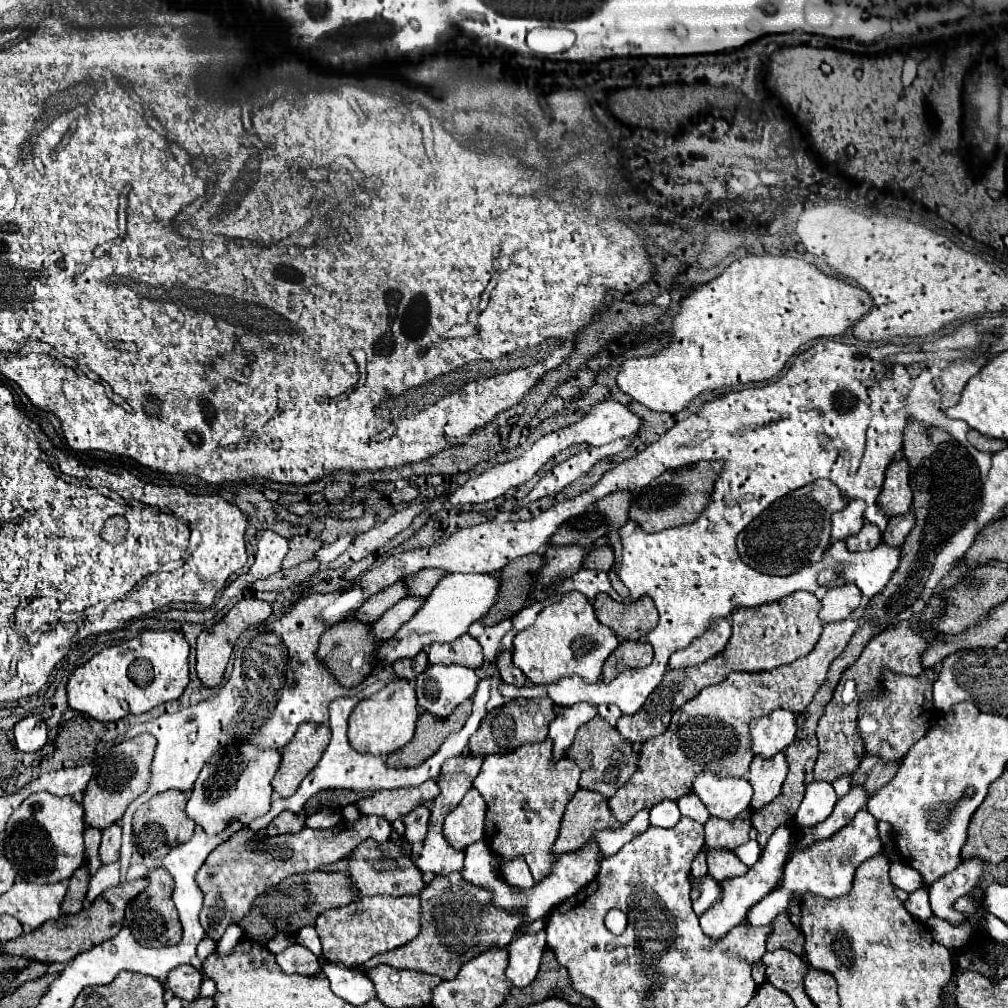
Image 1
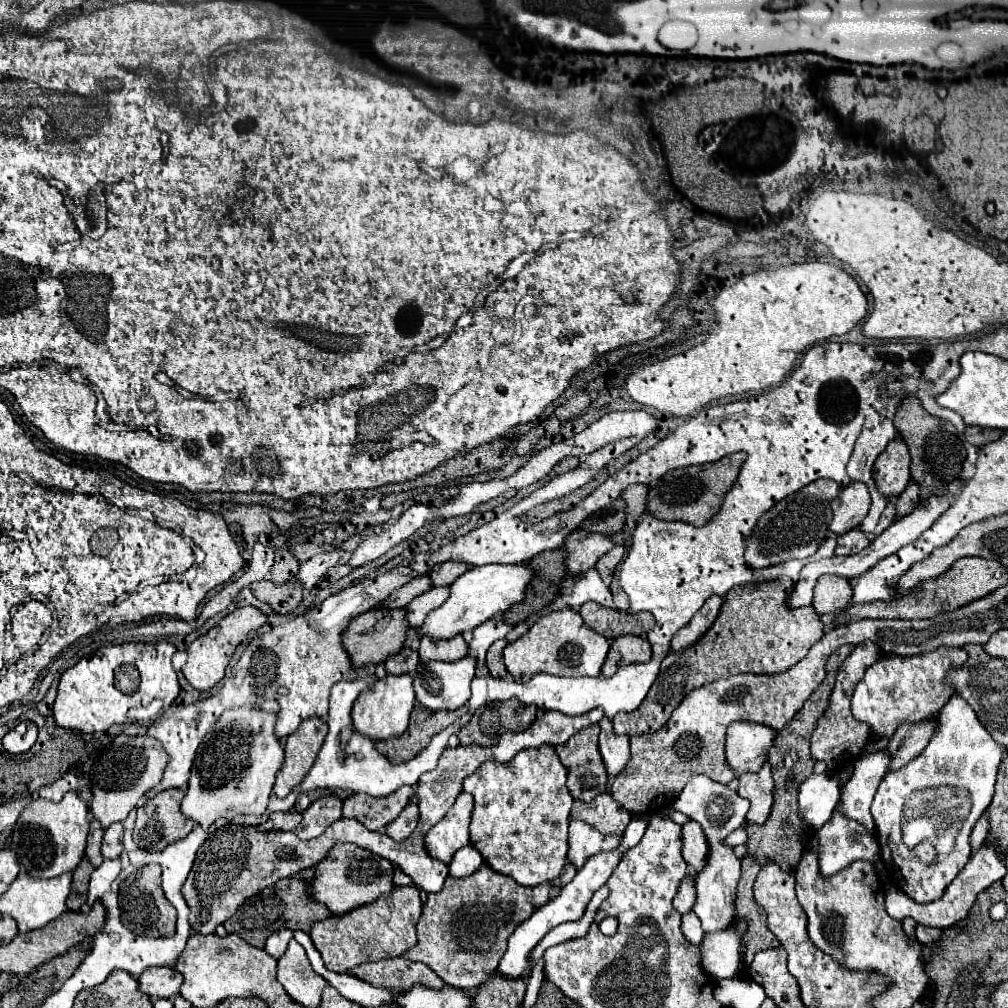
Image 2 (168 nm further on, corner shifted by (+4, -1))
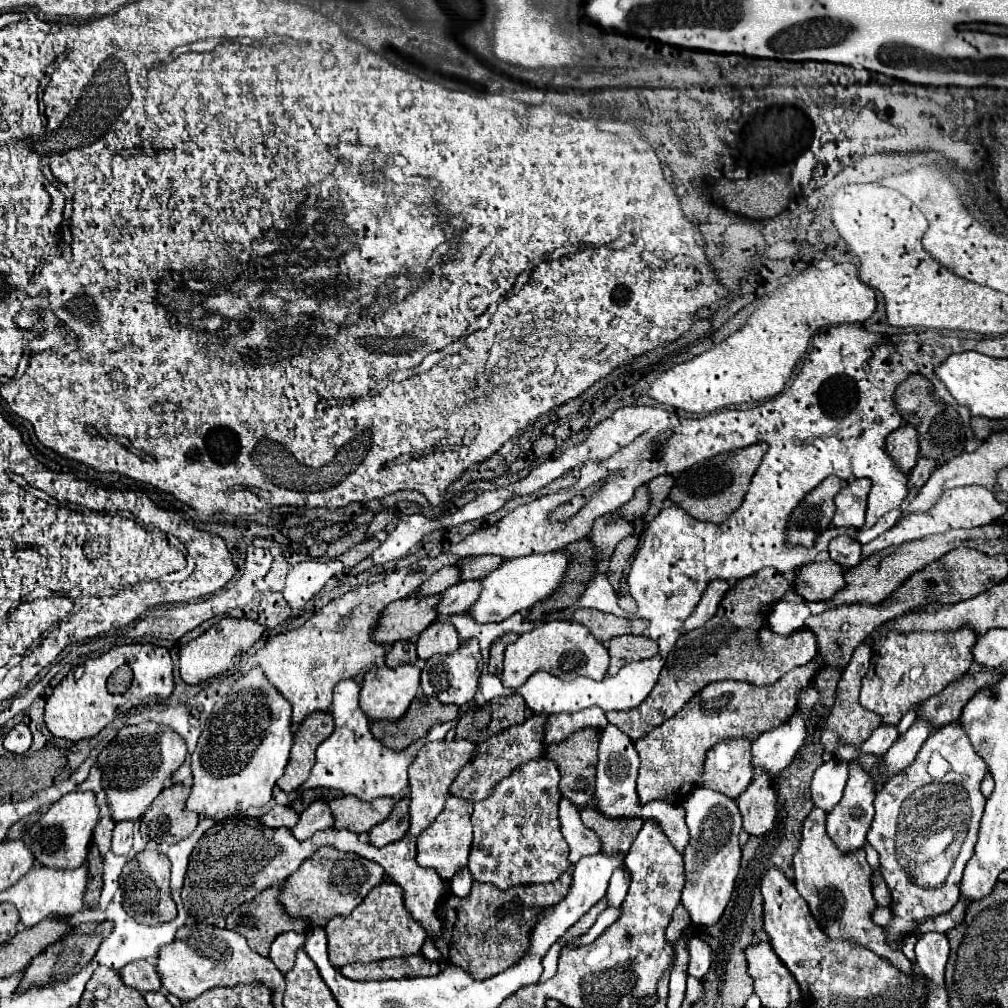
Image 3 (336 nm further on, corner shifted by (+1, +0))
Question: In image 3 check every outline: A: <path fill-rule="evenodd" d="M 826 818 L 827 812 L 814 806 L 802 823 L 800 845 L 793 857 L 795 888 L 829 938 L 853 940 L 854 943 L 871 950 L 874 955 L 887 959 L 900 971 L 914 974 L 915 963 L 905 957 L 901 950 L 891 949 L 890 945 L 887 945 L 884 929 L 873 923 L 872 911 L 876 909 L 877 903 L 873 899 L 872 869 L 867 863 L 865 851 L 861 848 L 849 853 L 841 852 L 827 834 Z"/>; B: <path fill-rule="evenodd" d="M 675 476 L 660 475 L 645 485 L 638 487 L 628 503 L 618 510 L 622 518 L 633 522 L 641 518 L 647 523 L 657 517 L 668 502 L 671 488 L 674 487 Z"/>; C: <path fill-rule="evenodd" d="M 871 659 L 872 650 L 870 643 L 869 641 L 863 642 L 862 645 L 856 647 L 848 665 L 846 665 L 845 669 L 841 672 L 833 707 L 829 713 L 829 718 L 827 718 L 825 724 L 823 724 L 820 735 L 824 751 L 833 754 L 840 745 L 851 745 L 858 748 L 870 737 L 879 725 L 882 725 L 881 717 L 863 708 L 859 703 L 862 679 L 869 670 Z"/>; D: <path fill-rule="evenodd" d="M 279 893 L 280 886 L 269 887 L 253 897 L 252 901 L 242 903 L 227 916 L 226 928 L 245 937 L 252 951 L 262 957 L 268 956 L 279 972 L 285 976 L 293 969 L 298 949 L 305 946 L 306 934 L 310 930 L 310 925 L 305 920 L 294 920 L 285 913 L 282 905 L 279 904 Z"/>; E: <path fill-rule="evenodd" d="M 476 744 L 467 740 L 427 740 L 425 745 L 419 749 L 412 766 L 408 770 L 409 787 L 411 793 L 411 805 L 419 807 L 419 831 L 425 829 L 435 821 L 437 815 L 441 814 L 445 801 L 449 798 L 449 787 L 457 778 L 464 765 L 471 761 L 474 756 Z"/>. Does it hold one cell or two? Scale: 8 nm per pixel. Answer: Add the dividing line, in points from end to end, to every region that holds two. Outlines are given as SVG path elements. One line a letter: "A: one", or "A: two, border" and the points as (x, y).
A: one
B: two, border (647, 484), (650, 501), (649, 508), (642, 519)
C: one
D: two, border (305, 934), (292, 930), (282, 932), (270, 944), (268, 955)
E: one

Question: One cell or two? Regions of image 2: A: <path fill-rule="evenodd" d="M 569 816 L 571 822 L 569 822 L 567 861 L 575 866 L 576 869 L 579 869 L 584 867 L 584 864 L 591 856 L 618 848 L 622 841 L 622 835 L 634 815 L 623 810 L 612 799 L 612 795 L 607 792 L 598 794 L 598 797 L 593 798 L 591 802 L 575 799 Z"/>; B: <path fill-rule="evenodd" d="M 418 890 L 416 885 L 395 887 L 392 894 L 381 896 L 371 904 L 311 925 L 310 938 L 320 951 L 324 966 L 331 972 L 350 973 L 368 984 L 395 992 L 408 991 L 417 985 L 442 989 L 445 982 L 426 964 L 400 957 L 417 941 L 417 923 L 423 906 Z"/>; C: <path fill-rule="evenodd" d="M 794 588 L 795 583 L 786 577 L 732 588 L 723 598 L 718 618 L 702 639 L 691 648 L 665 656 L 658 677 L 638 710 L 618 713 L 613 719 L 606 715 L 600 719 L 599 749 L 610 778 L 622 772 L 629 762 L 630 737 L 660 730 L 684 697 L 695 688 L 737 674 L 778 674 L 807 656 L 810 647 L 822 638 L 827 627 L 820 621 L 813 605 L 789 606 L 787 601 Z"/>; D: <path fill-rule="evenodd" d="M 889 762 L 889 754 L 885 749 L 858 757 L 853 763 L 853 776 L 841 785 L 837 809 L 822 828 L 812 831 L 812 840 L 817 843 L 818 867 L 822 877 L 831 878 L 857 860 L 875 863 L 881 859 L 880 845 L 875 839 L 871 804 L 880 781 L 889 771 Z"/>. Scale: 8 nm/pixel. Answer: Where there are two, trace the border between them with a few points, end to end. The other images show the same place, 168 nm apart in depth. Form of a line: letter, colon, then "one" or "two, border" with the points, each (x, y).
A: two, border (571, 820), (580, 819), (603, 833), (621, 835)
B: two, border (399, 957), (365, 961), (356, 965), (350, 972)
C: two, border (611, 719), (613, 730), (617, 734), (625, 734), (629, 737)
D: two, border (836, 809), (846, 817), (856, 819), (874, 835)

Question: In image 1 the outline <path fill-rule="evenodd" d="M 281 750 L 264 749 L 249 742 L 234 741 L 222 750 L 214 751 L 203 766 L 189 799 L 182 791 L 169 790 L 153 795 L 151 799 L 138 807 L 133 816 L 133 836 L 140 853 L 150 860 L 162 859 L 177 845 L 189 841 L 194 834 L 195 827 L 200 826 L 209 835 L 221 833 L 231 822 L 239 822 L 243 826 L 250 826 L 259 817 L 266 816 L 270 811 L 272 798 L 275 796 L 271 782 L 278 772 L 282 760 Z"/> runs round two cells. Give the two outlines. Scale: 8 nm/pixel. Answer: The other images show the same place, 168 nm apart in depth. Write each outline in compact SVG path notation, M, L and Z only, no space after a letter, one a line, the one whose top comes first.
M234 741L222 750L214 751L203 766L192 795L186 802L188 817L209 835L221 833L231 822L250 826L259 817L270 811L275 796L271 782L278 772L282 760L281 750L264 749L249 742Z
M169 790L153 795L151 799L138 807L133 816L133 836L140 853L150 860L162 859L177 845L189 841L197 823L192 821L185 811L187 798L182 791Z

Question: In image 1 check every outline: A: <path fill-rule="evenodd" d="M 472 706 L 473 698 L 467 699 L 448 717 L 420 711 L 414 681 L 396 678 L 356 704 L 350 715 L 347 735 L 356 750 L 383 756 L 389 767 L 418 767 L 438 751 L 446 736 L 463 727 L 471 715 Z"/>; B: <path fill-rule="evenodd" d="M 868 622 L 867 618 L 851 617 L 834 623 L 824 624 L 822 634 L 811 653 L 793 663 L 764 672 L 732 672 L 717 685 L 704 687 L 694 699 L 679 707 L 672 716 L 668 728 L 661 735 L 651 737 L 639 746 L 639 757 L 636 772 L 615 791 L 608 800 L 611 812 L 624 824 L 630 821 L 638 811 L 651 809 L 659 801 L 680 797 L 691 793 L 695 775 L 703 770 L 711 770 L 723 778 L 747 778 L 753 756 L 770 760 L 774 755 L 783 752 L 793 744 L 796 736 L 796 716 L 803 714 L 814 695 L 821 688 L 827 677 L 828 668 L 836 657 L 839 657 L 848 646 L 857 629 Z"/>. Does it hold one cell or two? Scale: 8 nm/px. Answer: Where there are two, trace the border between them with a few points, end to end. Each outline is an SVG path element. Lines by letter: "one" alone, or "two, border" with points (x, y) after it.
A: two, border (420, 711), (414, 723), (412, 738), (400, 748), (388, 753), (384, 757)
B: two, border (796, 714), (775, 708), (752, 719), (748, 735), (753, 755)

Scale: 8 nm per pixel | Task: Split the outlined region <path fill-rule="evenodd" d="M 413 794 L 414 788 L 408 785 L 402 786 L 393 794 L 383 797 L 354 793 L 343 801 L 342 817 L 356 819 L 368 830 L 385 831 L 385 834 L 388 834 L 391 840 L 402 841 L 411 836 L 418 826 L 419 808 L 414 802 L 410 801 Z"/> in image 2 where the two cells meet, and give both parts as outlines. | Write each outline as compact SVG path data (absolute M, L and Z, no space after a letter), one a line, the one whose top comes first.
M408 785L383 797L354 793L343 801L342 817L356 819L368 830L385 831L385 826L410 804L413 794L414 788Z
M414 802L407 804L400 815L393 822L385 826L385 834L388 834L391 840L397 841L405 840L405 838L411 836L414 829L418 826L418 809Z

